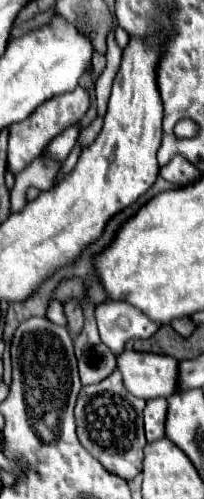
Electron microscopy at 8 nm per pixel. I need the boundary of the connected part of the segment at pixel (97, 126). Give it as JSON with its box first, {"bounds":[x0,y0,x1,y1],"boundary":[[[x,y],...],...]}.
{"bounds":[77,118,103,148],"boundary":[[[97,118],[97,120],[93,120],[89,126],[85,126],[85,128],[81,130],[81,134],[79,134],[79,138],[77,138],[77,142],[79,142],[81,148],[89,146],[89,144],[97,138],[97,134],[101,132],[101,124],[103,124],[103,120]]]}

